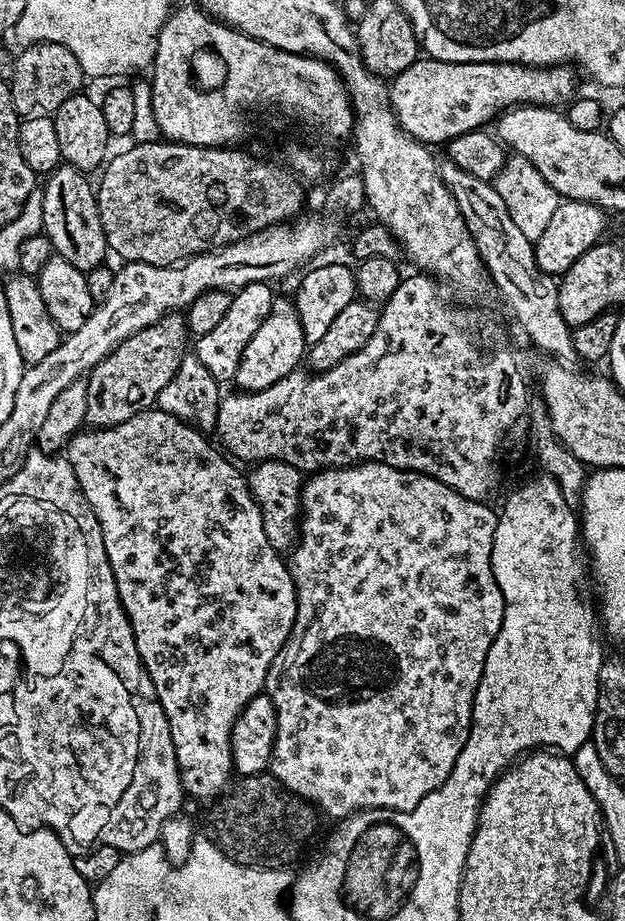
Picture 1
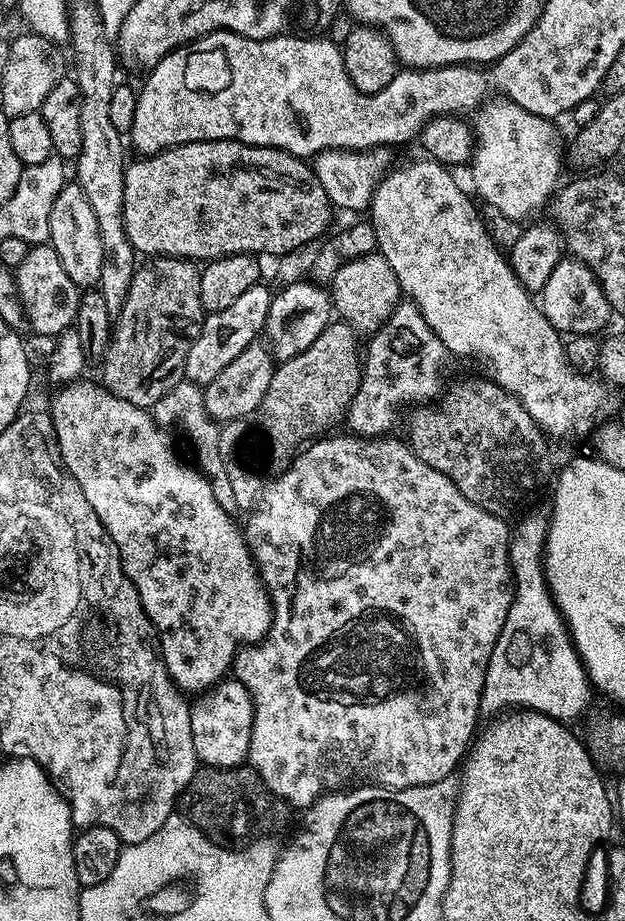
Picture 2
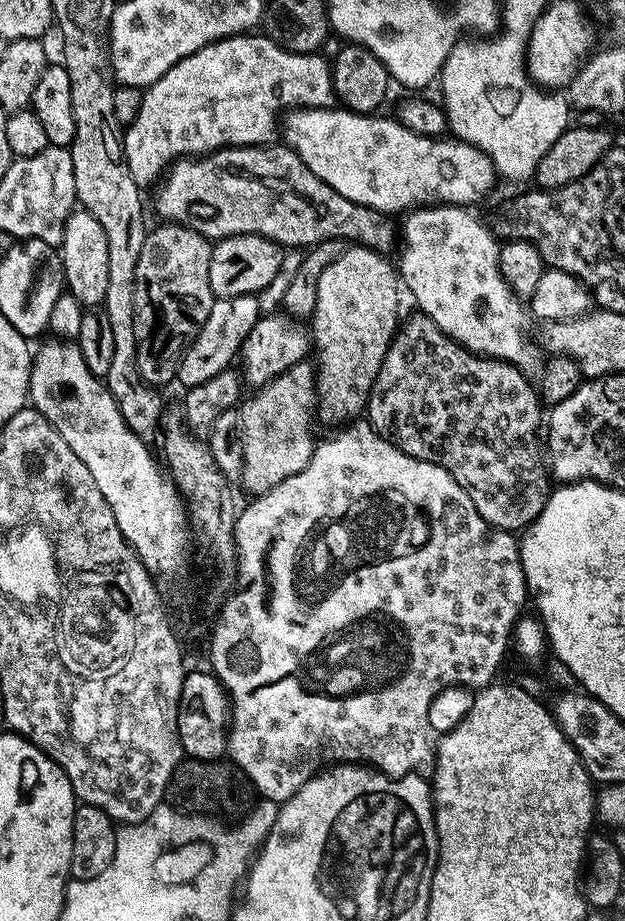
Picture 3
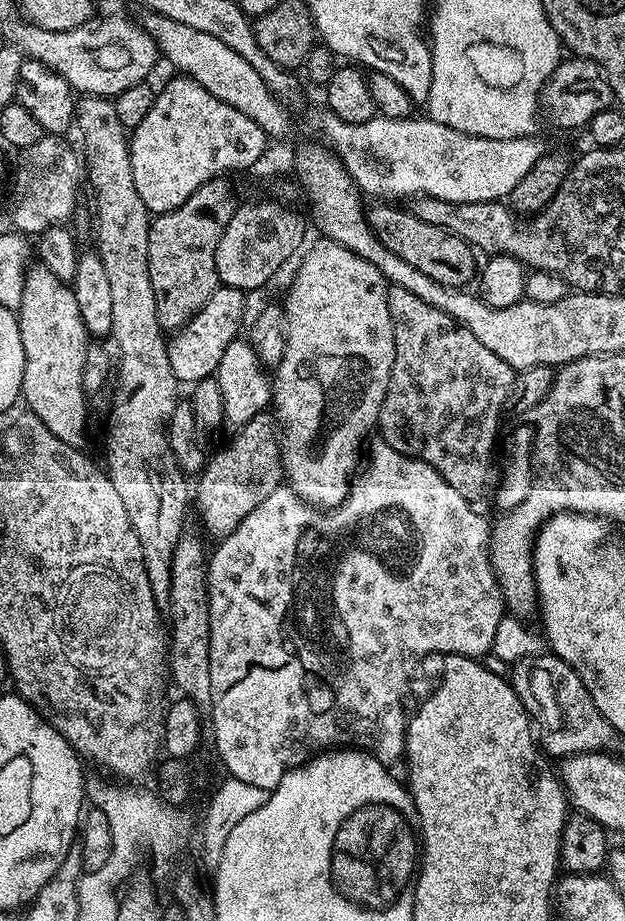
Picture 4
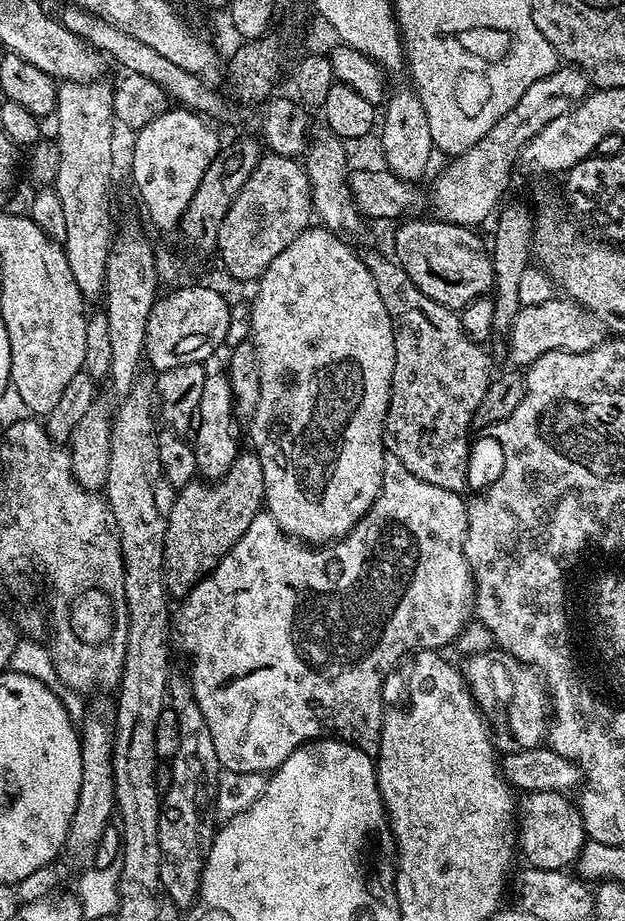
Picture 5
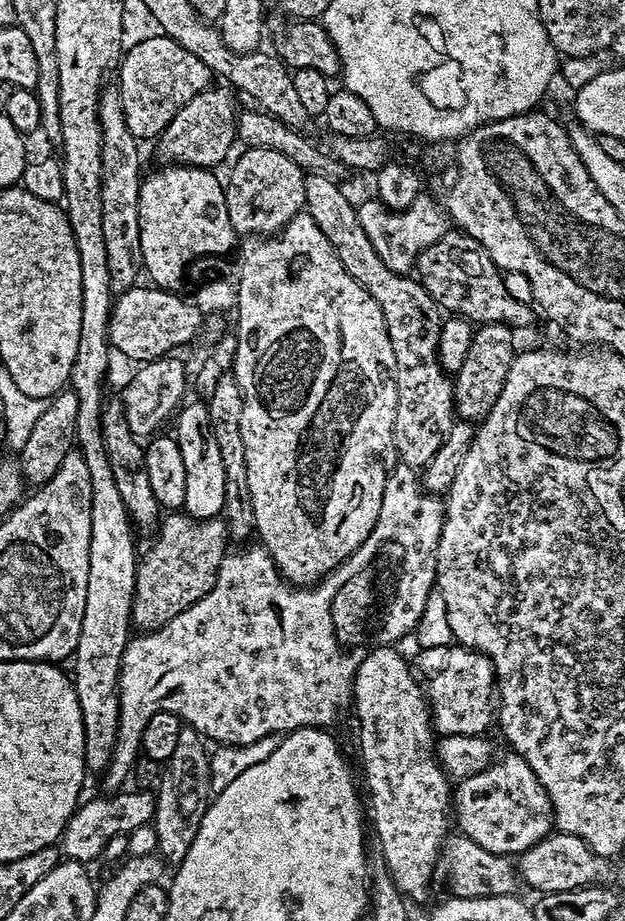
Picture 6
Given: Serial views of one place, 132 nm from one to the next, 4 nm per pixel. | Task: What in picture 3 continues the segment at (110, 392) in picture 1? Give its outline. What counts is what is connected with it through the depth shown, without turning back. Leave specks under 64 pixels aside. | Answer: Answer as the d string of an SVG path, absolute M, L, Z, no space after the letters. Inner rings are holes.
M166 222L158 226L160 227L153 231L151 229L144 238L135 270L134 302L134 306L138 308L142 308L146 304L156 307L160 316L154 336L148 337L145 345L144 342L139 343L136 349L136 365L139 368L139 374L145 383L155 388L160 388L162 384L166 384L177 377L184 351L192 344L196 333L205 324L216 299L213 291L210 290L209 278L210 254L212 253L213 243L183 224Z

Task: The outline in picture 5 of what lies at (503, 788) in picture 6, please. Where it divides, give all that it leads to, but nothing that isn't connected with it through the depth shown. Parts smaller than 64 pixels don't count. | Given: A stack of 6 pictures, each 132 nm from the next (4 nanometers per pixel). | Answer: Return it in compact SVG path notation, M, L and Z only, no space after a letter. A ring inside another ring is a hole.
M529 792L519 801L518 850L531 867L568 870L579 860L588 832L584 828L584 815L568 799L563 792Z

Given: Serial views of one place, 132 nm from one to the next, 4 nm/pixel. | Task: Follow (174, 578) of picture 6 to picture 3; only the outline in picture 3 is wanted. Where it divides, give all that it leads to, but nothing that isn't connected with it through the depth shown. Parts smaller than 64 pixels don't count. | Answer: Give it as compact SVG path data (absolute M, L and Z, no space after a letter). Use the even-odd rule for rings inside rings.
M301 362L290 366L290 370L286 370L282 374L278 374L268 384L264 384L261 388L255 389L251 393L253 396L243 401L238 408L238 423L240 425L240 454L242 456L242 464L240 466L240 479L238 481L239 487L242 486L249 493L249 497L255 498L264 492L269 492L276 484L286 482L286 478L290 478L294 474L298 474L298 470L302 470L310 462L312 457L312 449L314 447L314 439L312 440L312 416L314 420L314 413L318 408L318 401L316 399L316 369L311 363Z

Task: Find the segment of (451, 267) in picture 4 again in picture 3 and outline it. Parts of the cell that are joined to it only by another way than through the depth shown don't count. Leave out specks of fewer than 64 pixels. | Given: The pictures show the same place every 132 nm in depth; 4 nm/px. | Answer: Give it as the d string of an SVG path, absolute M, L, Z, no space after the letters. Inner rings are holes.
M273 142L267 146L233 146L231 148L219 148L217 152L210 152L195 158L181 158L175 161L175 163L167 169L162 183L155 189L155 191L156 190L156 212L161 216L161 221L170 224L183 224L190 230L197 231L198 234L204 236L205 239L211 242L225 240L231 236L237 236L238 234L258 234L262 238L274 241L285 249L304 250L313 244L321 244L327 240L343 240L362 248L369 248L370 250L374 250L381 254L391 253L391 248L394 247L393 249L395 249L398 244L397 225L395 228L395 226L388 221L391 219L389 219L385 213L374 210L373 208L362 206L358 202L350 202L346 198L342 198L342 194L338 194L338 190L326 186L326 182L322 182L322 178L318 178L314 174L314 170L310 170L306 166L306 162L302 162L302 158L298 158L298 154L294 149L285 146L280 142Z

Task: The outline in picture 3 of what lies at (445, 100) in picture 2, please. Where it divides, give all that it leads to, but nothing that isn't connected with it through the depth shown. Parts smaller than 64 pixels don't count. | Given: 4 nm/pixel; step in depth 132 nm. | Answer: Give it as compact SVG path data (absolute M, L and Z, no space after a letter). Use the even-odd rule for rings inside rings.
M267 34L256 35L227 36L225 40L216 40L213 44L207 44L206 47L199 48L194 54L190 54L174 66L170 66L170 70L166 70L166 74L162 74L162 78L158 78L158 82L154 82L149 88L143 89L142 110L138 110L138 118L134 118L134 122L127 125L122 136L124 161L128 164L128 169L136 184L147 186L147 184L153 183L152 185L155 185L165 175L169 165L181 158L195 158L210 152L217 152L219 148L231 148L233 146L267 146L277 139L278 117L293 108L333 107L336 91L332 88L332 69L324 56L307 52L287 52L285 48L278 47Z

